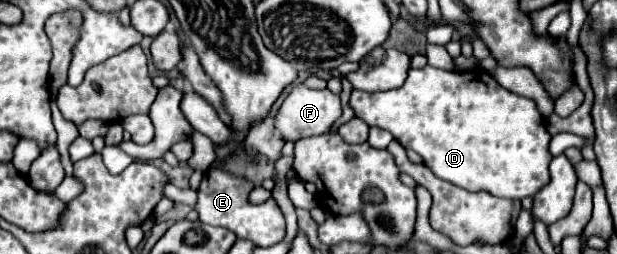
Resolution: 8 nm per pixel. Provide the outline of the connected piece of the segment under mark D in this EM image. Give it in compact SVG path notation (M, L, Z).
M425 66L421 70L411 68L405 84L395 90L377 94L353 90L351 106L357 118L365 120L369 126L389 130L401 146L415 150L435 176L461 188L487 190L493 192L493 196L523 200L525 196L535 196L535 192L549 182L547 168L551 154L547 148L551 134L545 128L545 118L537 112L533 100L503 88L481 68L467 72L449 72L433 66Z

